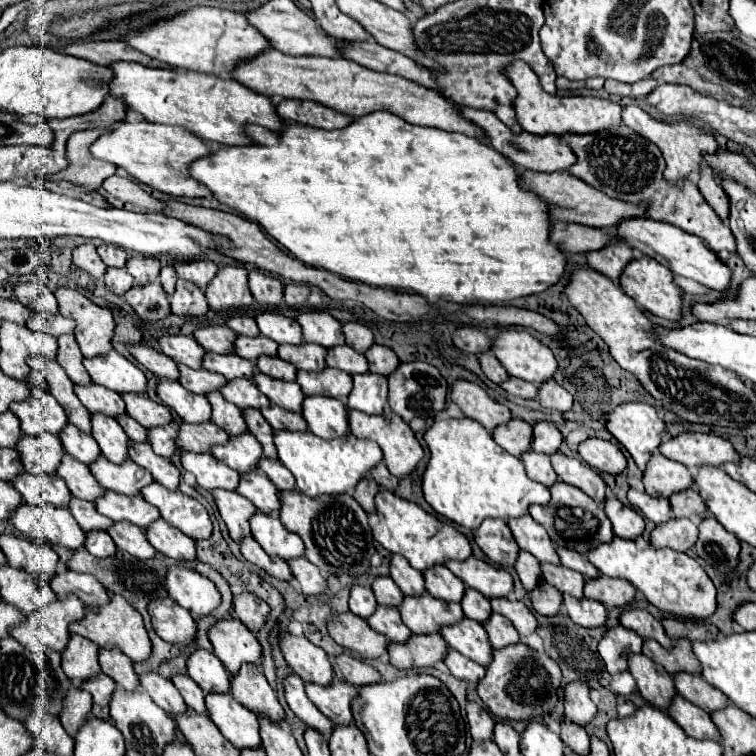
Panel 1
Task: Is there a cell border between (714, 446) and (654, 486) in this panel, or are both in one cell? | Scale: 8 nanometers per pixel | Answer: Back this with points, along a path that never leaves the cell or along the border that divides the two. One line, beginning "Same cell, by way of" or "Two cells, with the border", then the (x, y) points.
Two cells, with the border (658, 450), (660, 450), (660, 453), (662, 453), (664, 457), (677, 461), (678, 463), (682, 463), (682, 465), (685, 465), (689, 470), (693, 471)

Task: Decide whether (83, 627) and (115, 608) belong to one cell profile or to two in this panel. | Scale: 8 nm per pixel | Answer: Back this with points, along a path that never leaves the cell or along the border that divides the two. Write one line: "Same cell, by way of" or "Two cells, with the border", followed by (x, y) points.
Same cell, by way of (98, 621)

